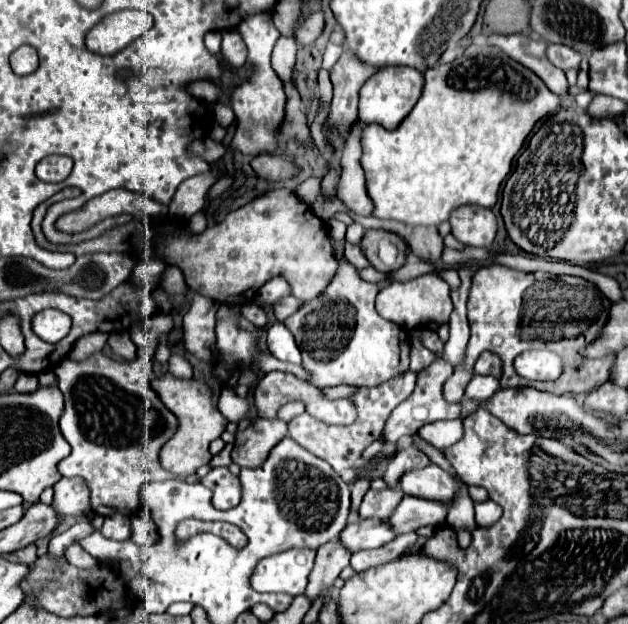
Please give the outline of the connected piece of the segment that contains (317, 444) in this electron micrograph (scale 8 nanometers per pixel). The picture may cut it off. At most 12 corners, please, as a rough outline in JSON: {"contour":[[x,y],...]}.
{"contour":[[417,373],[359,387],[351,425],[309,413],[289,437],[337,473],[357,467],[387,417],[413,393]]}

